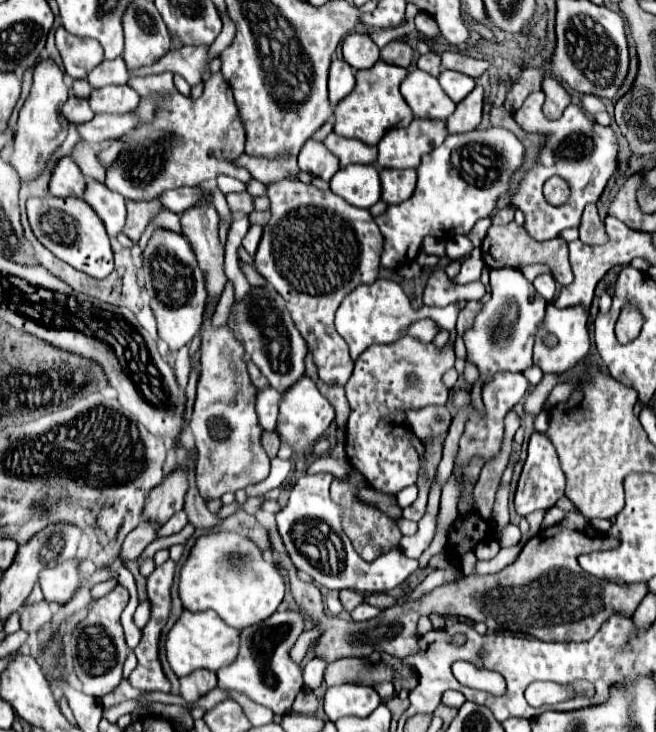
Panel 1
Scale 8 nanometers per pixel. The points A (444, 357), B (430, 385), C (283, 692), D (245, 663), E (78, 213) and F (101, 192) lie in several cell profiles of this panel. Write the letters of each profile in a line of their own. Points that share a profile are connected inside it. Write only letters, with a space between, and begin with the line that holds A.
A B
C D
E
F

